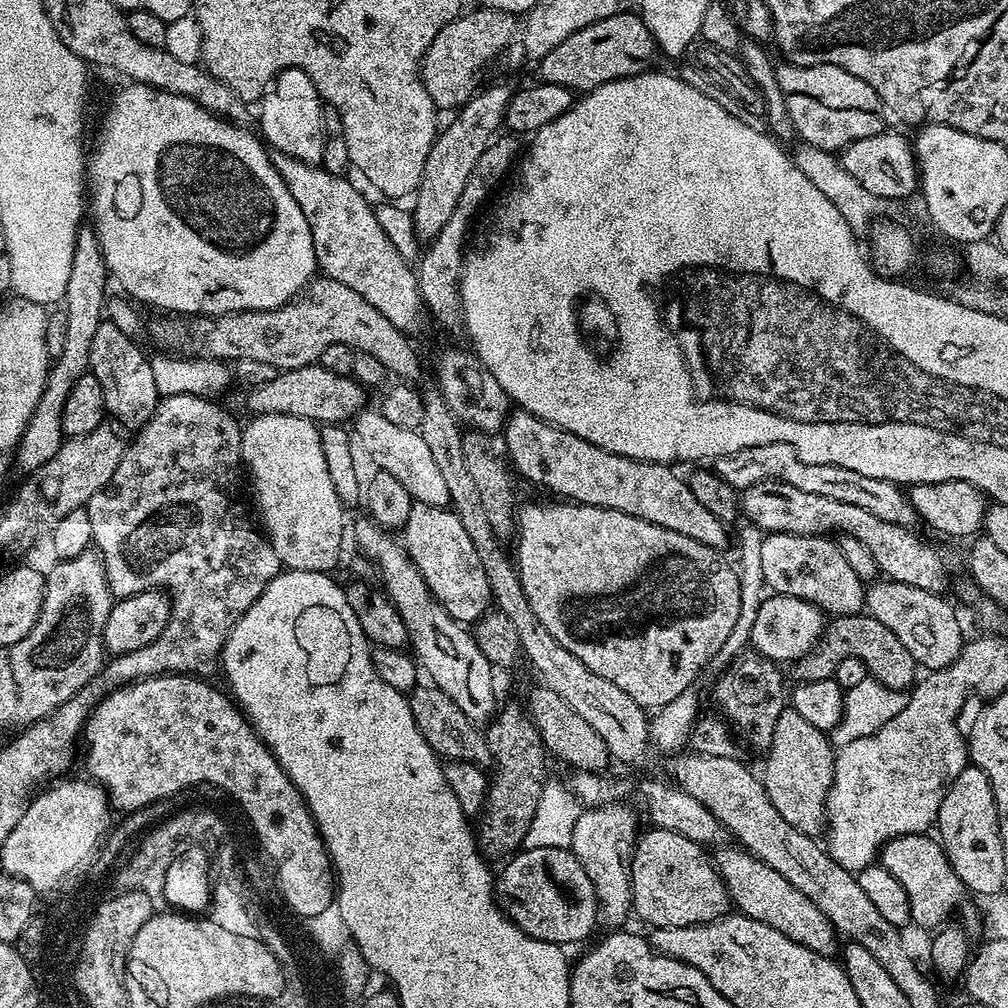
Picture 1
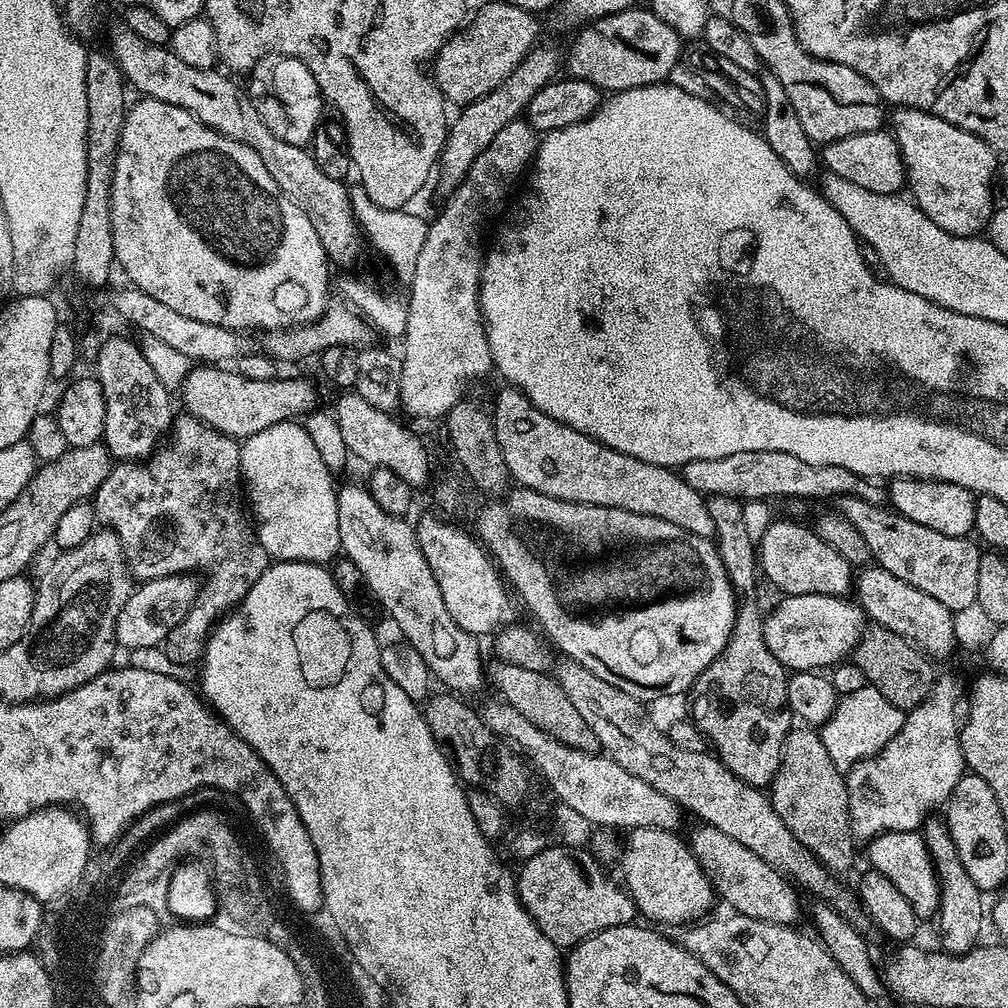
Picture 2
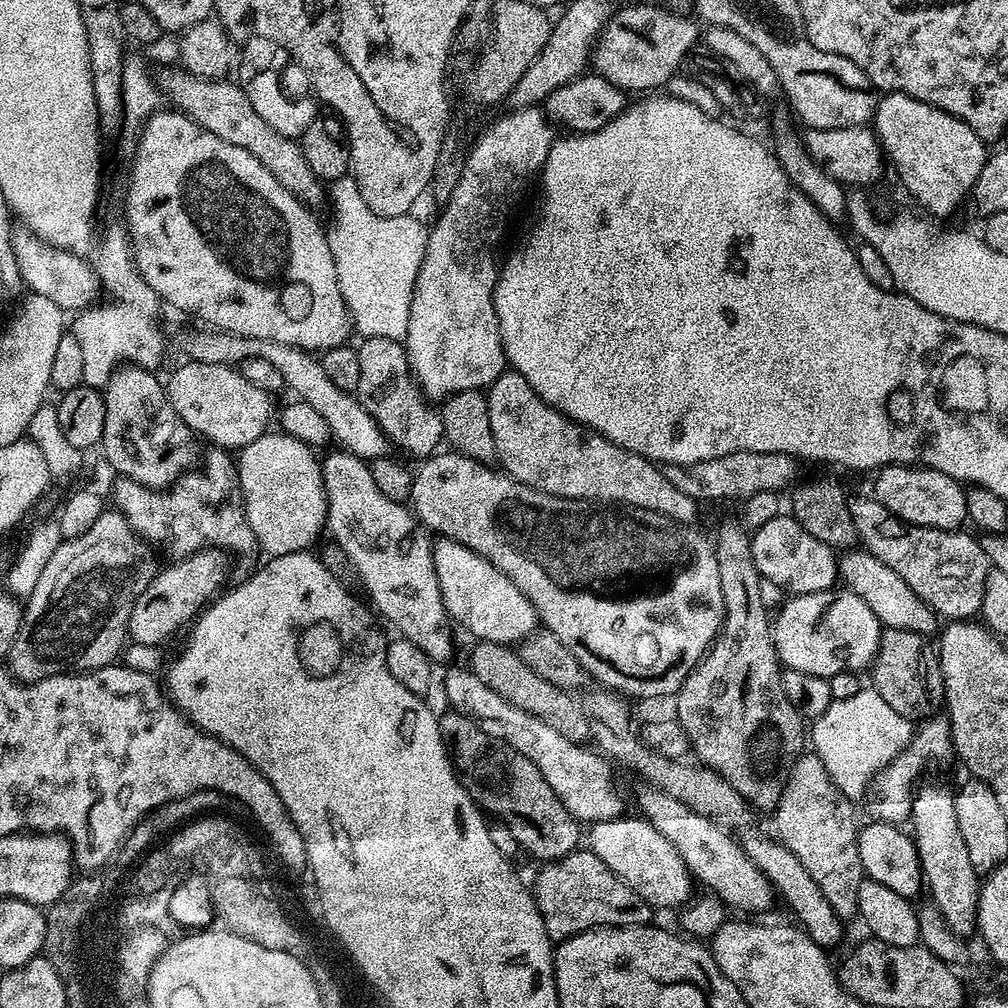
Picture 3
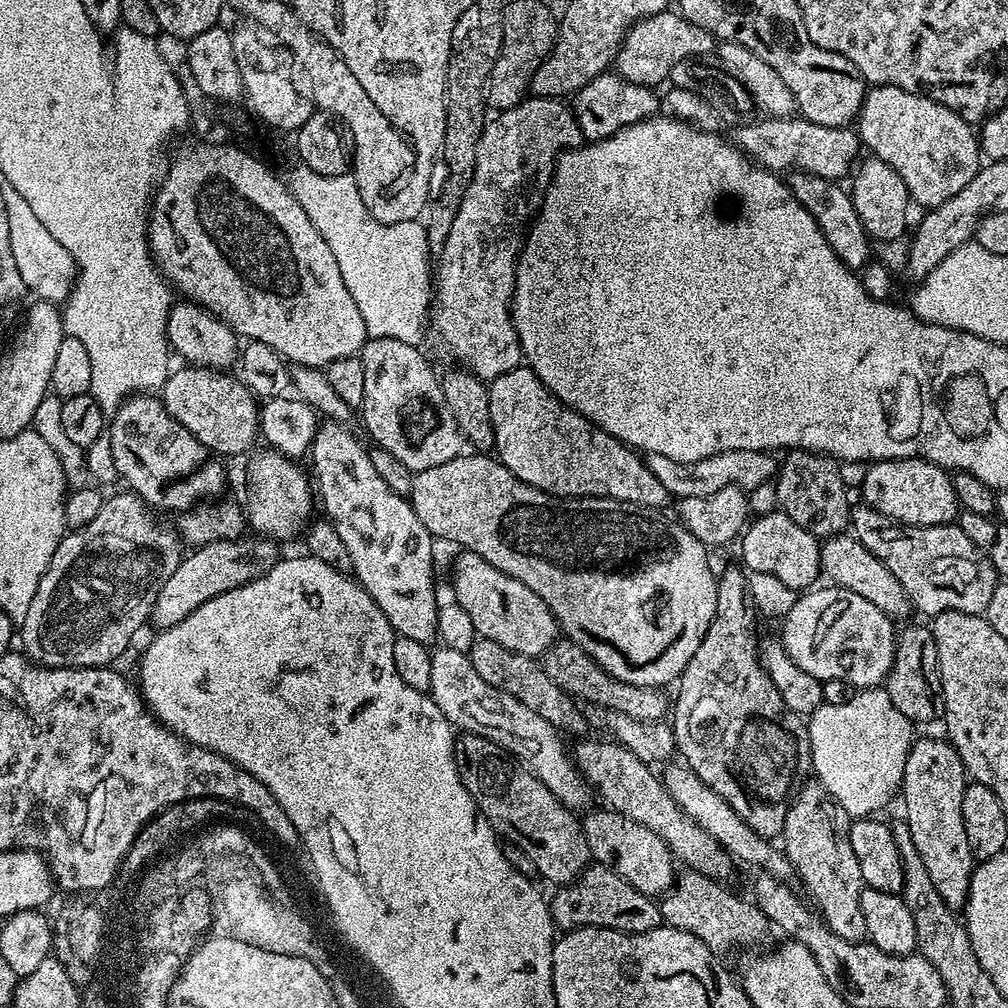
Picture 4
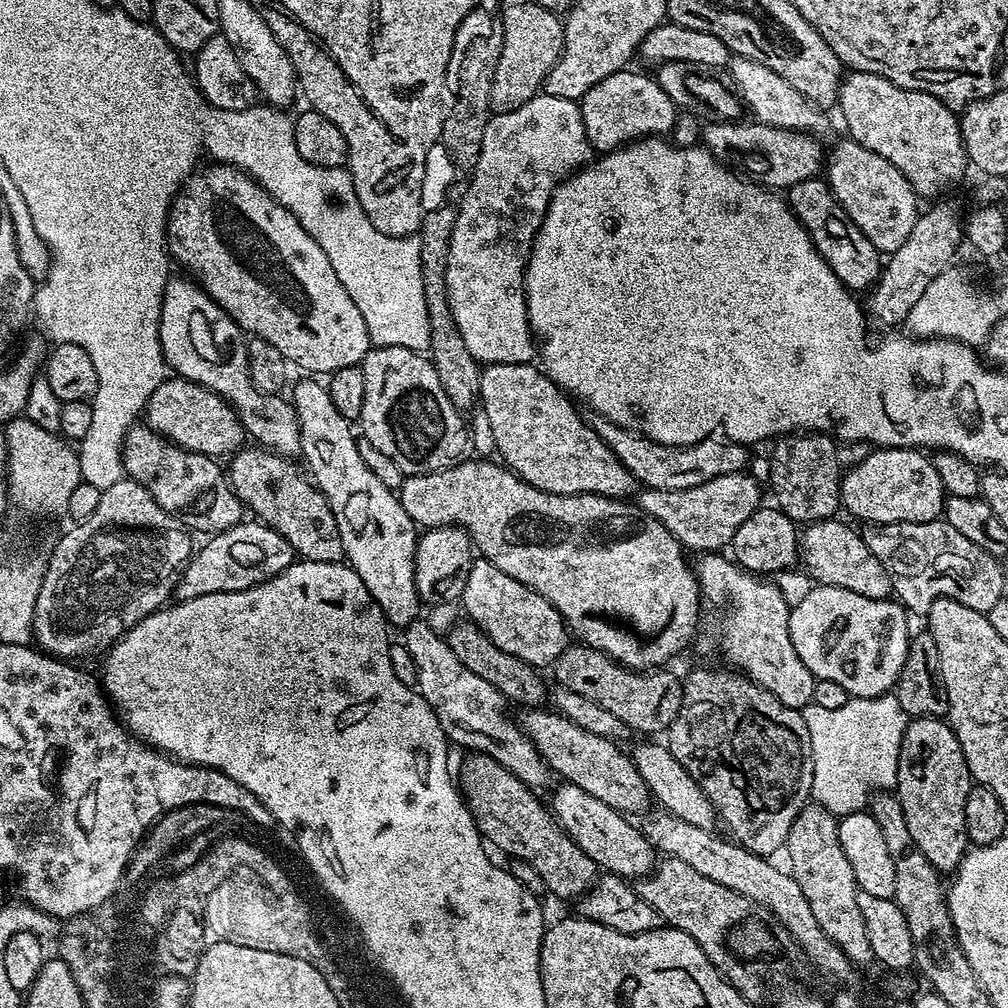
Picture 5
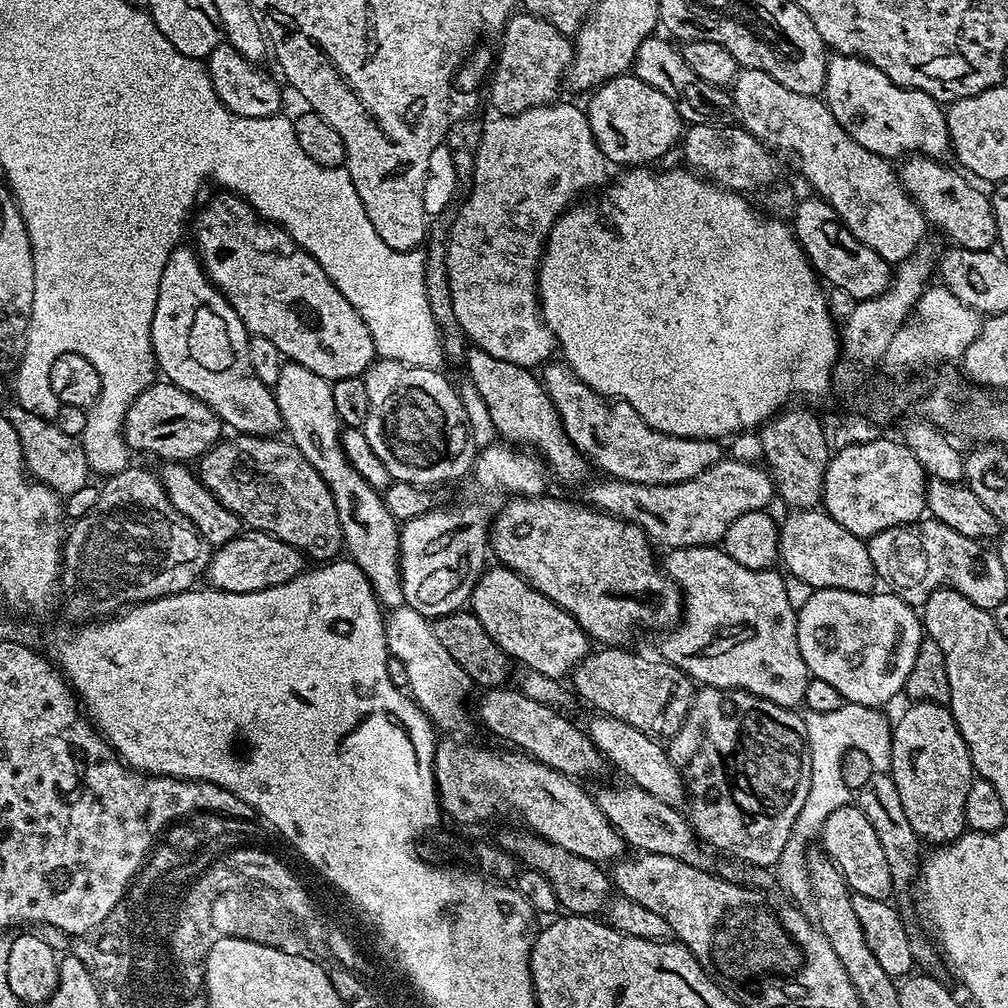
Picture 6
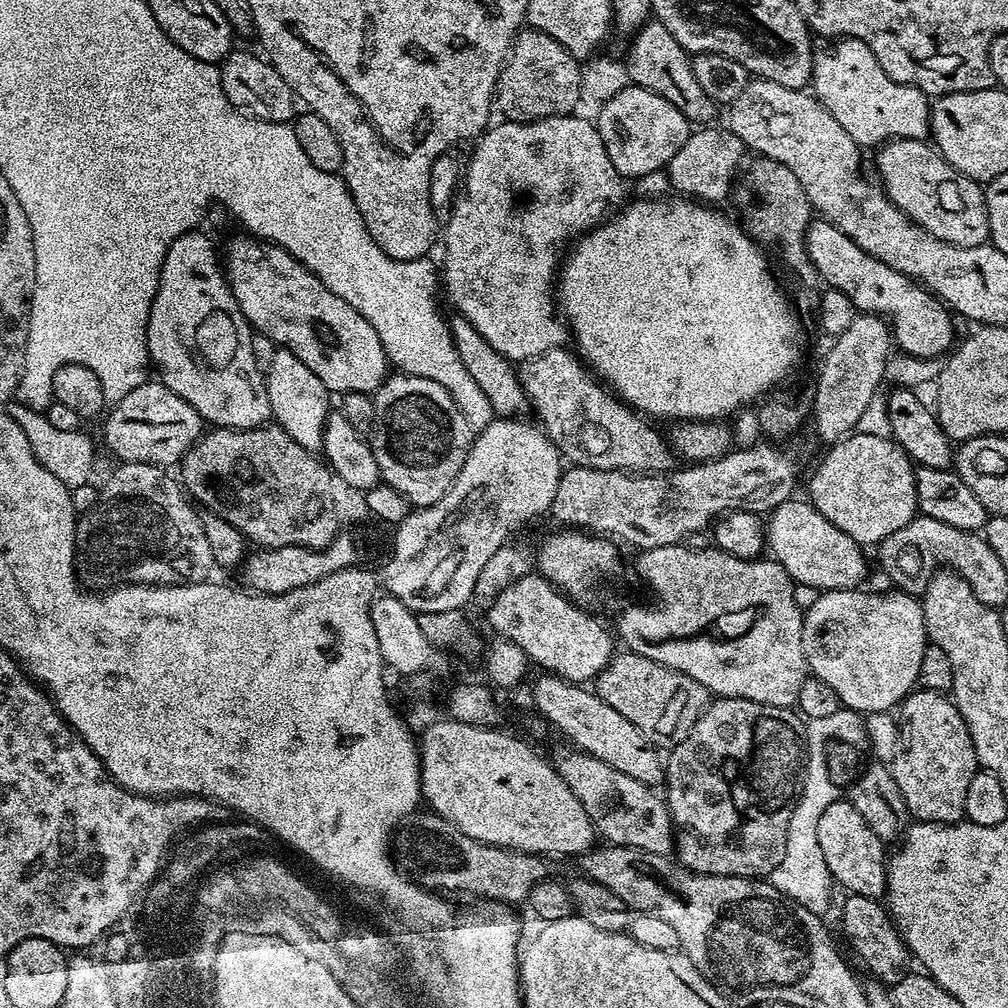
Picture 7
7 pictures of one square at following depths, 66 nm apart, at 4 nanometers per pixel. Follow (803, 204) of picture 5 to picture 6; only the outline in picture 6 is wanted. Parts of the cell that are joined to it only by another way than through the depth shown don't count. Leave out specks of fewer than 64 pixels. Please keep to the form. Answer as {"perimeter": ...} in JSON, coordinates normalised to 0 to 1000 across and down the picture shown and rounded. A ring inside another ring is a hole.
{"perimeter":[[[802,192],[795,202],[793,199],[784,221],[786,229],[790,231],[790,239],[801,252],[810,273],[820,281],[822,278],[831,289],[838,290],[842,299],[865,298],[881,287],[886,267],[875,255],[867,252],[859,240],[851,240],[851,236],[843,232],[843,228],[831,216],[827,204],[820,202],[814,194]]]}

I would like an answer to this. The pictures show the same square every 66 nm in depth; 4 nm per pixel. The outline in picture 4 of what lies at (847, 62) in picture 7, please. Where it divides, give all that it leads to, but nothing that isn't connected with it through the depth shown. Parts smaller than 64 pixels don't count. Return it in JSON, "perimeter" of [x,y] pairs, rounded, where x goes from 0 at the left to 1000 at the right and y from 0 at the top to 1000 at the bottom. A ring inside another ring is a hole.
{"perimeter":[[[871,83],[862,86],[857,92],[857,104],[851,116],[851,134],[854,144],[861,147],[866,156],[879,161],[889,170],[891,177],[899,181],[899,188],[906,199],[920,208],[938,200],[938,196],[946,196],[966,173],[974,166],[974,152],[969,132],[965,124],[954,118],[946,109],[935,105],[918,95],[895,89],[891,85]]]}

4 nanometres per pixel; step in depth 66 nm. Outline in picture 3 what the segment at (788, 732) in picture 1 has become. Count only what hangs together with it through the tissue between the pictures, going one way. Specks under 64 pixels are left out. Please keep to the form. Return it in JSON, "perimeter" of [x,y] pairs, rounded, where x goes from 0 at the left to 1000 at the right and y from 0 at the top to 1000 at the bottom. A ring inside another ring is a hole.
{"perimeter":[[[795,748],[784,764],[768,803],[769,828],[774,836],[786,844],[796,859],[800,859],[801,866],[819,889],[819,895],[823,895],[827,907],[838,915],[850,908],[851,879],[855,879],[859,872],[849,838],[849,801],[833,787],[831,780],[827,780],[823,768],[819,768],[819,760],[815,760],[809,748]]]}

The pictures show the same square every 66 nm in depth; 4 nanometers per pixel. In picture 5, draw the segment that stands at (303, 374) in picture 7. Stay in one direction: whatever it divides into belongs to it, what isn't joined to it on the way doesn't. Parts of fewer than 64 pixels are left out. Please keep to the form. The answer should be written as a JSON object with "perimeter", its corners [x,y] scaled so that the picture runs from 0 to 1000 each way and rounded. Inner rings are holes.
{"perimeter":[[[302,376],[306,377],[298,377],[295,381],[293,378],[289,382],[288,400],[294,406],[298,424],[298,452],[304,461],[305,471],[323,494],[331,510],[331,518],[335,518],[335,530],[339,534],[341,556],[345,563],[353,566],[355,573],[359,573],[359,577],[363,577],[363,585],[367,585],[371,597],[375,597],[375,601],[381,606],[381,613],[386,620],[393,622],[394,619],[397,625],[404,624],[405,620],[416,612],[413,610],[419,603],[419,596],[413,587],[412,579],[415,521],[407,514],[407,510],[403,510],[403,506],[399,506],[396,491],[390,485],[379,482],[379,478],[371,474],[371,466],[367,466],[367,462],[359,458],[359,450],[355,450],[353,441],[354,430],[347,418],[339,415],[339,411],[335,411],[331,399],[327,399],[324,384],[318,378],[317,381],[313,378],[316,376]]]}

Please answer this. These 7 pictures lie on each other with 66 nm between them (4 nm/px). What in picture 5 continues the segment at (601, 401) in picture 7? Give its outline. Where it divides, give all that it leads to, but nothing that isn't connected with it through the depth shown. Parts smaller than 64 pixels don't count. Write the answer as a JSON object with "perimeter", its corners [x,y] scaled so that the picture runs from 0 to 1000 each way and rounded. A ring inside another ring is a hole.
{"perimeter":[[[598,415],[590,418],[589,426],[597,438],[609,446],[617,462],[621,462],[621,466],[625,466],[625,470],[629,470],[631,477],[640,485],[685,486],[685,482],[696,482],[706,474],[737,468],[743,463],[743,445],[737,440],[728,440],[717,435],[703,435],[680,444],[670,444],[649,438],[644,433],[636,433],[626,425],[616,425],[614,421],[607,421]]]}

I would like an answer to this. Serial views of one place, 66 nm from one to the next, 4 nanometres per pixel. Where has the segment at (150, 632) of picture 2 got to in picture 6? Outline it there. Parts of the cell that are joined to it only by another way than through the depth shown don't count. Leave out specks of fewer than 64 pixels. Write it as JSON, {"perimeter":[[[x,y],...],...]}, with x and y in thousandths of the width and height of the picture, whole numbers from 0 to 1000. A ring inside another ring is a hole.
{"perimeter":[[[242,526],[237,532],[217,541],[211,547],[210,555],[206,558],[204,575],[210,578],[207,580],[213,586],[244,589],[264,585],[268,581],[280,581],[280,577],[288,577],[290,573],[303,566],[303,563],[304,553],[292,542],[263,528]]]}

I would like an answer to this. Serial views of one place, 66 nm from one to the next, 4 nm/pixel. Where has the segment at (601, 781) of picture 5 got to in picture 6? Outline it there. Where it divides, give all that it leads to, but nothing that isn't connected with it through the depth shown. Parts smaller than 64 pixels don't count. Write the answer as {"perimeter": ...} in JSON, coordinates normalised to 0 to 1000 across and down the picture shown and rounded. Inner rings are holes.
{"perimeter":[[[497,681],[483,684],[479,688],[476,699],[471,699],[470,710],[477,714],[490,729],[496,734],[505,734],[508,738],[513,738],[517,747],[523,748],[543,762],[554,764],[558,768],[568,772],[579,772],[575,770],[595,770],[601,763],[599,749],[589,740],[589,736],[584,732],[582,725],[575,722],[567,714],[563,714],[563,709],[557,708],[553,703],[542,700],[538,696],[530,696],[530,692],[520,689],[519,687],[508,681]]]}

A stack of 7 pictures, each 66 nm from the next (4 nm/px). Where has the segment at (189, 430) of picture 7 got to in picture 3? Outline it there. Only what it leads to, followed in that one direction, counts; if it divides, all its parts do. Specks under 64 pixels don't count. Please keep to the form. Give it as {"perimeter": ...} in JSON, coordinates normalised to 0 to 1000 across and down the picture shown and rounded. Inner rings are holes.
{"perimeter":[[[189,356],[184,360],[165,377],[165,388],[177,415],[188,423],[191,431],[203,433],[205,439],[215,444],[237,446],[267,428],[266,420],[272,417],[271,390],[256,387],[256,383],[240,375],[237,364]]]}

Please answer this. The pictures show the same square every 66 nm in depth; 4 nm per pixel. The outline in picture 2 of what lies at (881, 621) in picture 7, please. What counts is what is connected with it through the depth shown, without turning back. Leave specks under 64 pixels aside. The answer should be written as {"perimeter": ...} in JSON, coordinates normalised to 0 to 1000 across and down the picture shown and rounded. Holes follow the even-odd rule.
{"perimeter":[[[779,590],[774,594],[768,605],[759,610],[757,632],[764,647],[783,666],[821,663],[834,658],[848,646],[859,621],[856,604],[850,598],[823,590]]]}

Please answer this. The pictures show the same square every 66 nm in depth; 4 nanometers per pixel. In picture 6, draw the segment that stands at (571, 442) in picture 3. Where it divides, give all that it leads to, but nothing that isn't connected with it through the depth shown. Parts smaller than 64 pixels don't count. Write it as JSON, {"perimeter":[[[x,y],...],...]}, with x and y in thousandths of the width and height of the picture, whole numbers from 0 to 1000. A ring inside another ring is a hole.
{"perimeter":[[[471,343],[465,344],[462,350],[463,361],[463,376],[470,387],[478,391],[478,399],[482,399],[482,407],[486,407],[486,416],[490,418],[492,432],[497,438],[531,446],[543,467],[560,480],[578,481],[584,475],[583,456],[565,438],[550,399],[546,399],[535,372],[529,366],[519,365],[510,359],[498,359],[490,355],[490,351],[482,351],[482,347]]]}

